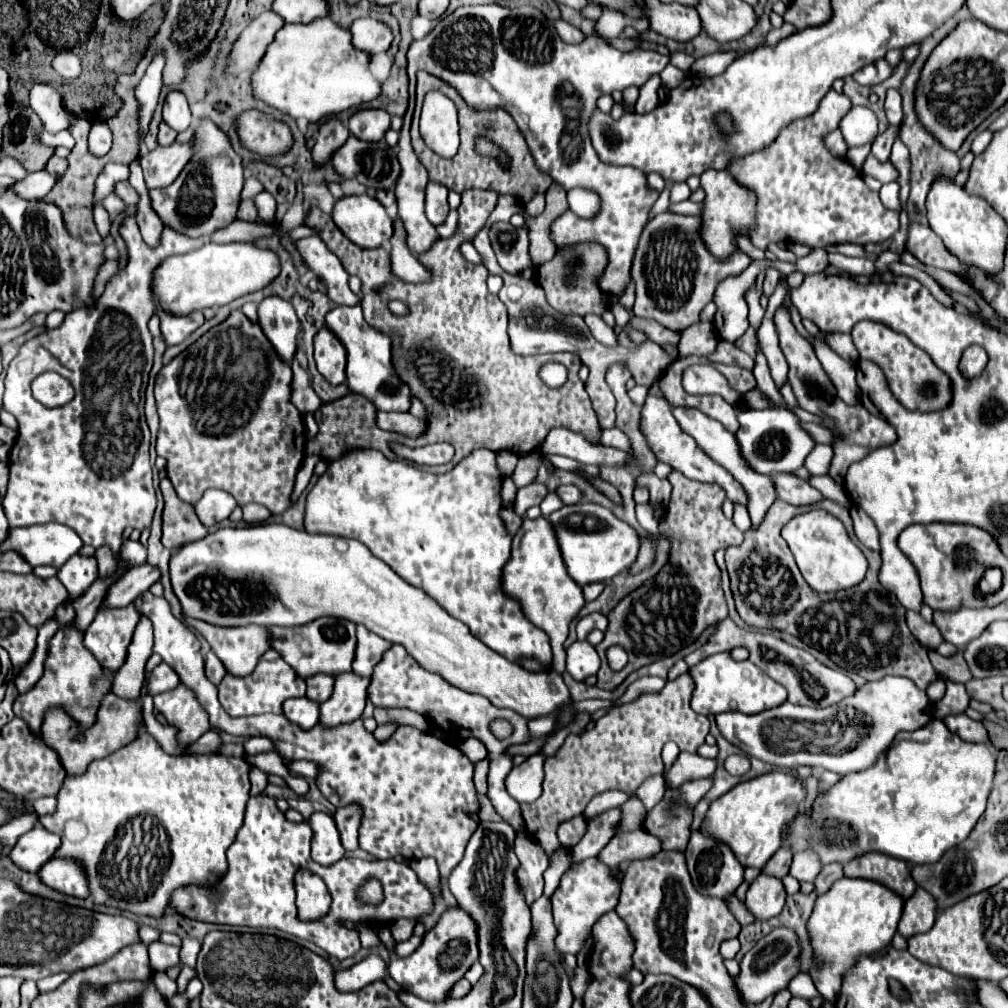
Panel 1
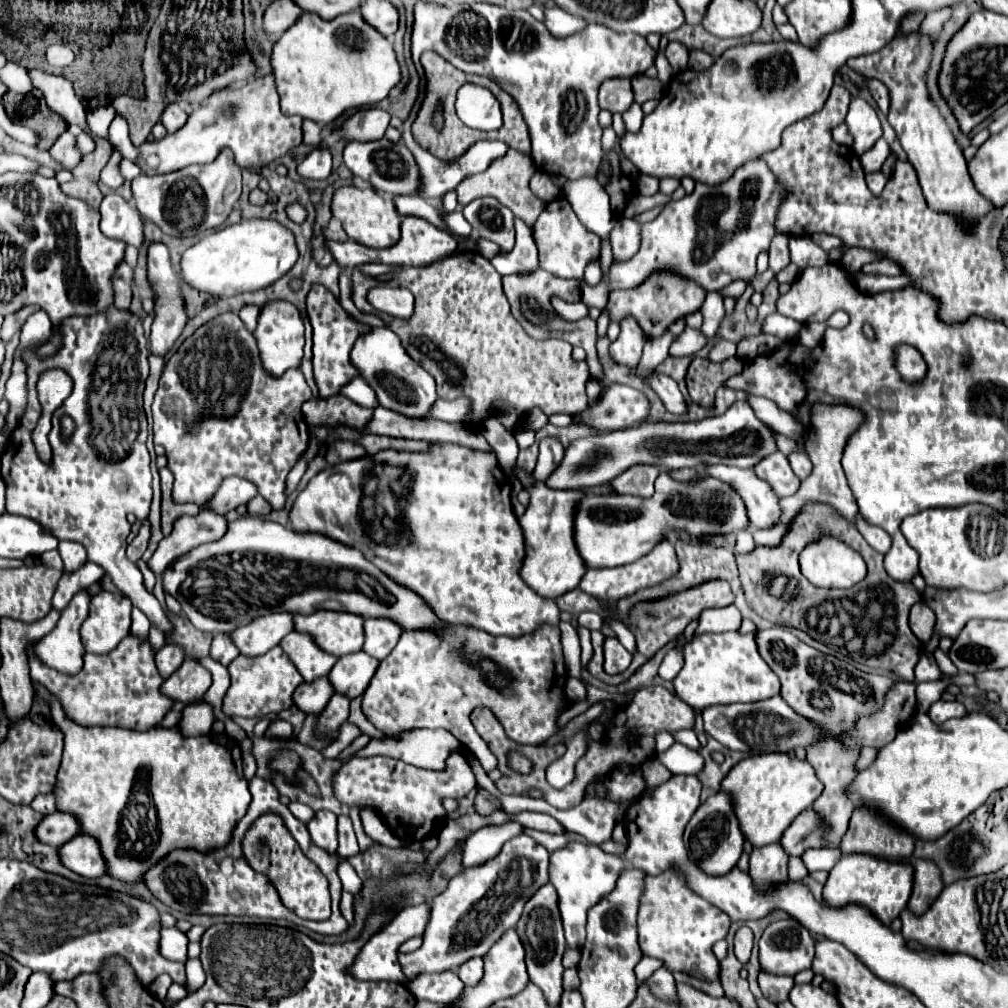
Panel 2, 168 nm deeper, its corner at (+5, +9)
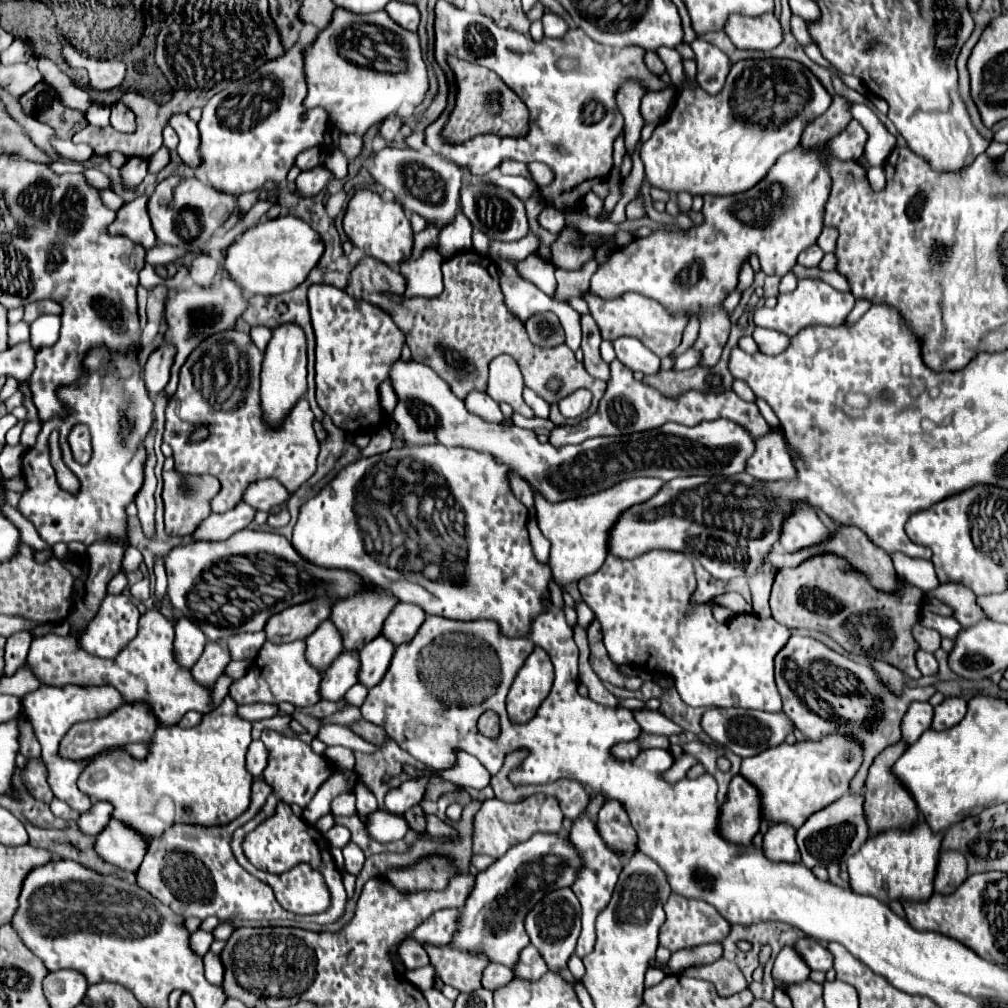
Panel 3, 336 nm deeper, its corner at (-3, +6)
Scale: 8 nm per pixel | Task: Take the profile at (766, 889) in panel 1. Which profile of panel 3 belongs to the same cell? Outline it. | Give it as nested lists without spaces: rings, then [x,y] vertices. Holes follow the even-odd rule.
[[[773,825],[763,837],[763,853],[773,861],[799,863],[799,849],[795,849],[795,829],[789,825]]]

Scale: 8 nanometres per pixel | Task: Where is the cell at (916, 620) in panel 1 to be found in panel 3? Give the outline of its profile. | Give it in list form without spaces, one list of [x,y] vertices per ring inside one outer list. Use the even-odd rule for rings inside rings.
[[[917,623],[917,625],[913,627],[913,635],[915,635],[915,639],[917,639],[917,643],[921,645],[923,651],[935,653],[935,651],[939,649],[941,637],[939,637],[939,633],[937,633],[935,629],[927,629],[927,627],[923,627],[921,623]]]

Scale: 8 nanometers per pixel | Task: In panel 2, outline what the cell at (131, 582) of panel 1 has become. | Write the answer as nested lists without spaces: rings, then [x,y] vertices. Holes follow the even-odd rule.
[[[203,508],[197,516],[183,516],[175,522],[173,532],[161,540],[157,552],[149,560],[149,568],[155,576],[161,576],[175,558],[199,544],[219,540],[223,532],[227,532],[227,518],[209,508]]]

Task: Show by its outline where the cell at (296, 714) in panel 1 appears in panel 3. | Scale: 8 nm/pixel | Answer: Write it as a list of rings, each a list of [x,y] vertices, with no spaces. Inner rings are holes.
[[[341,653],[333,665],[323,673],[323,681],[319,685],[319,695],[325,701],[341,701],[347,689],[351,689],[357,683],[357,669],[359,659],[357,653]]]

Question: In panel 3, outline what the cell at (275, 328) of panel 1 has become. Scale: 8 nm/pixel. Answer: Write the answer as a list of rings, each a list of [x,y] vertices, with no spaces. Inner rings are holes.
[[[279,325],[273,331],[263,359],[263,373],[261,373],[261,407],[265,419],[271,425],[283,421],[289,409],[297,403],[297,399],[307,391],[307,341],[303,329],[299,325]]]

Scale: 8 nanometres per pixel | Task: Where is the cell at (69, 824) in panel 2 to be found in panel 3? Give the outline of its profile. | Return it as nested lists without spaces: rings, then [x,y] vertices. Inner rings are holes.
[[[105,801],[93,803],[93,807],[87,813],[81,813],[81,817],[77,819],[79,831],[87,835],[99,835],[107,821],[111,819],[111,811],[113,811],[111,805],[107,805]]]

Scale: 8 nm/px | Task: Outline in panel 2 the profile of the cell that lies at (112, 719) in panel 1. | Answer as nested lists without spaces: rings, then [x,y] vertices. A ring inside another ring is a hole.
[[[133,634],[125,636],[123,642],[119,642],[119,646],[109,654],[83,654],[83,670],[73,676],[45,666],[33,652],[33,642],[27,644],[25,652],[29,658],[31,678],[55,694],[65,714],[81,726],[119,726],[129,730],[147,730],[151,726],[159,726],[175,704],[173,698],[161,694],[163,678],[159,678],[151,642]]]

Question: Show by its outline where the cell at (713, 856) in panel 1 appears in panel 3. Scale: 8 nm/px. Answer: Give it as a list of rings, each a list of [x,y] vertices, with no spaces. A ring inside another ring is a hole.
[[[735,775],[729,785],[727,801],[721,805],[719,833],[735,845],[749,845],[759,831],[759,821],[761,803],[757,789],[741,775]]]

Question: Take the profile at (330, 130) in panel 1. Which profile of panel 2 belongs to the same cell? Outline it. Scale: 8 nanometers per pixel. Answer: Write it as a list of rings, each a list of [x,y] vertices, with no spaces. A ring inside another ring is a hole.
[[[329,150],[311,152],[299,162],[297,172],[301,178],[307,180],[325,180],[331,174],[331,152]]]

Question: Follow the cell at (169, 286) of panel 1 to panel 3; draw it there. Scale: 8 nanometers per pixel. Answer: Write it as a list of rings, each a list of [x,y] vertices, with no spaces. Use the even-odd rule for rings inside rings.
[[[279,215],[277,219],[261,221],[239,235],[227,249],[223,267],[229,277],[251,295],[279,295],[295,289],[305,281],[323,253],[323,243],[315,229],[295,215]]]

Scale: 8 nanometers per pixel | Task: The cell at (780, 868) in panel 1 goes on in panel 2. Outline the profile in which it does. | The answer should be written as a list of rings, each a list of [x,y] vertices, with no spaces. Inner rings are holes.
[[[807,808],[803,810],[795,822],[785,830],[781,842],[783,842],[783,848],[787,850],[789,856],[797,856],[801,858],[803,852],[811,850],[811,848],[825,848],[825,832],[823,826],[821,826],[821,816],[813,810],[813,808]]]

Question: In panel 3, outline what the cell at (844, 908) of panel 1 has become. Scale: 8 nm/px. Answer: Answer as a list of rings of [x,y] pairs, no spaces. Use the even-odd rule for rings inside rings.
[[[925,823],[915,825],[911,831],[889,829],[869,837],[863,847],[847,859],[849,885],[855,893],[873,893],[879,901],[927,901],[933,895],[933,877],[939,857],[943,833],[933,833]]]

